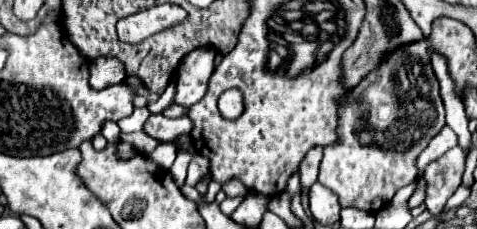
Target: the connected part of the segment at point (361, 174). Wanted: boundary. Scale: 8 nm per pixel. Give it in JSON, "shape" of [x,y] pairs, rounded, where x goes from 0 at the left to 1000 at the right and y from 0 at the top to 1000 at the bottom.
{"shape":[[[897,166],[862,188],[845,214],[824,223],[765,354],[727,406],[727,441],[711,485],[706,616],[681,642],[673,703],[669,799],[706,843],[715,904],[744,904],[769,930],[790,930],[816,895],[832,825],[866,799],[878,773],[870,729],[874,677],[899,633],[899,616],[933,555],[933,476],[920,415],[920,354],[904,301],[904,240],[895,205]]]}

